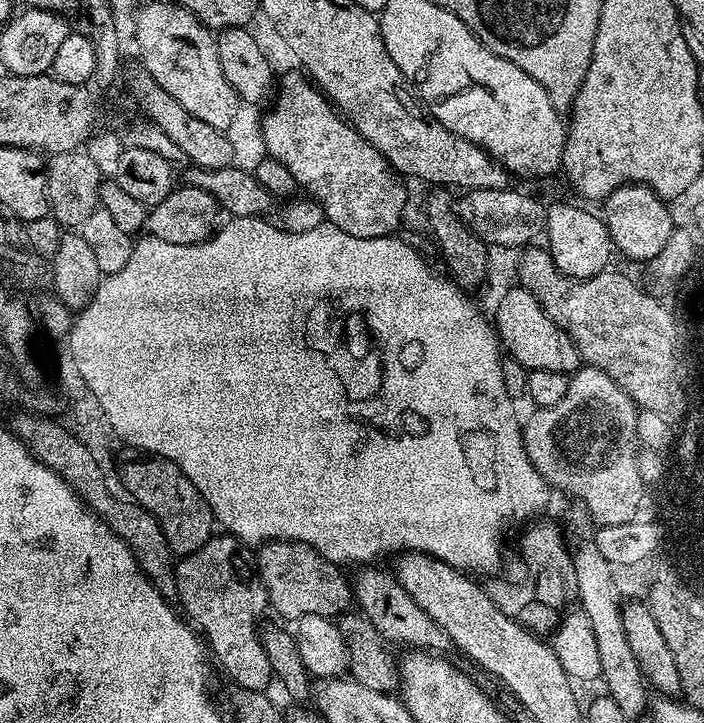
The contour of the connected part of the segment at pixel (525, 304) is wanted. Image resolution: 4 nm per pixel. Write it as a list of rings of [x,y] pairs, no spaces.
[[[513,286],[494,308],[494,331],[509,357],[529,370],[558,370],[573,373],[581,367],[582,361],[574,342],[538,306],[538,298],[530,290]]]

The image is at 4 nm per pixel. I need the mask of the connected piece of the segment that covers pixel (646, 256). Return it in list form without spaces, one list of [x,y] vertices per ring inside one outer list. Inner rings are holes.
[[[623,184],[614,189],[602,202],[602,208],[602,219],[608,228],[613,249],[632,260],[651,262],[661,254],[674,229],[671,210],[664,197],[645,184]]]

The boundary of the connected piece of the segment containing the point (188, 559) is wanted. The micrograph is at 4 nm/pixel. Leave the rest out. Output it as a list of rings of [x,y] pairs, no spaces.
[[[216,534],[194,554],[177,559],[174,567],[175,599],[180,600],[183,615],[202,633],[215,663],[217,660],[224,667],[237,689],[264,692],[267,684],[273,683],[274,675],[258,629],[270,605],[253,553],[236,537]]]

